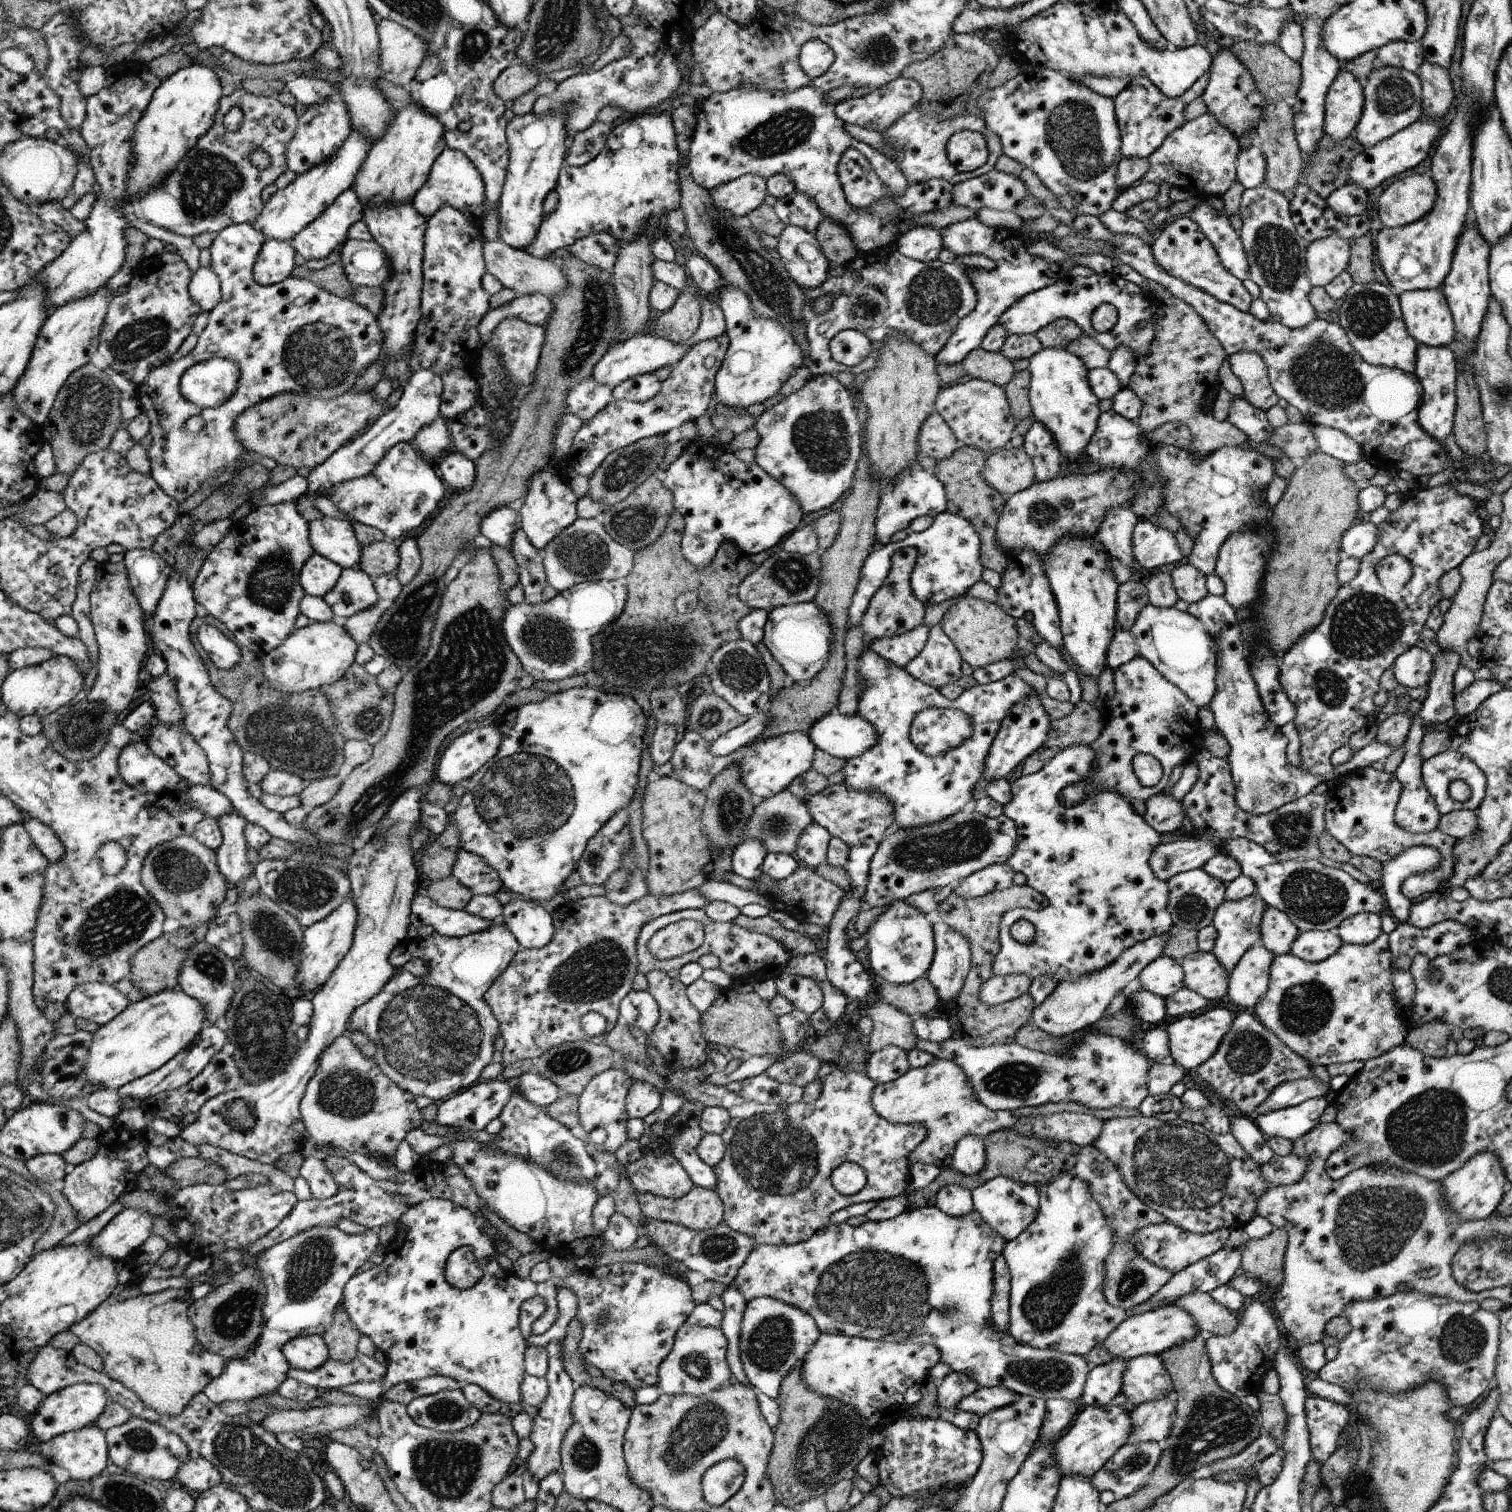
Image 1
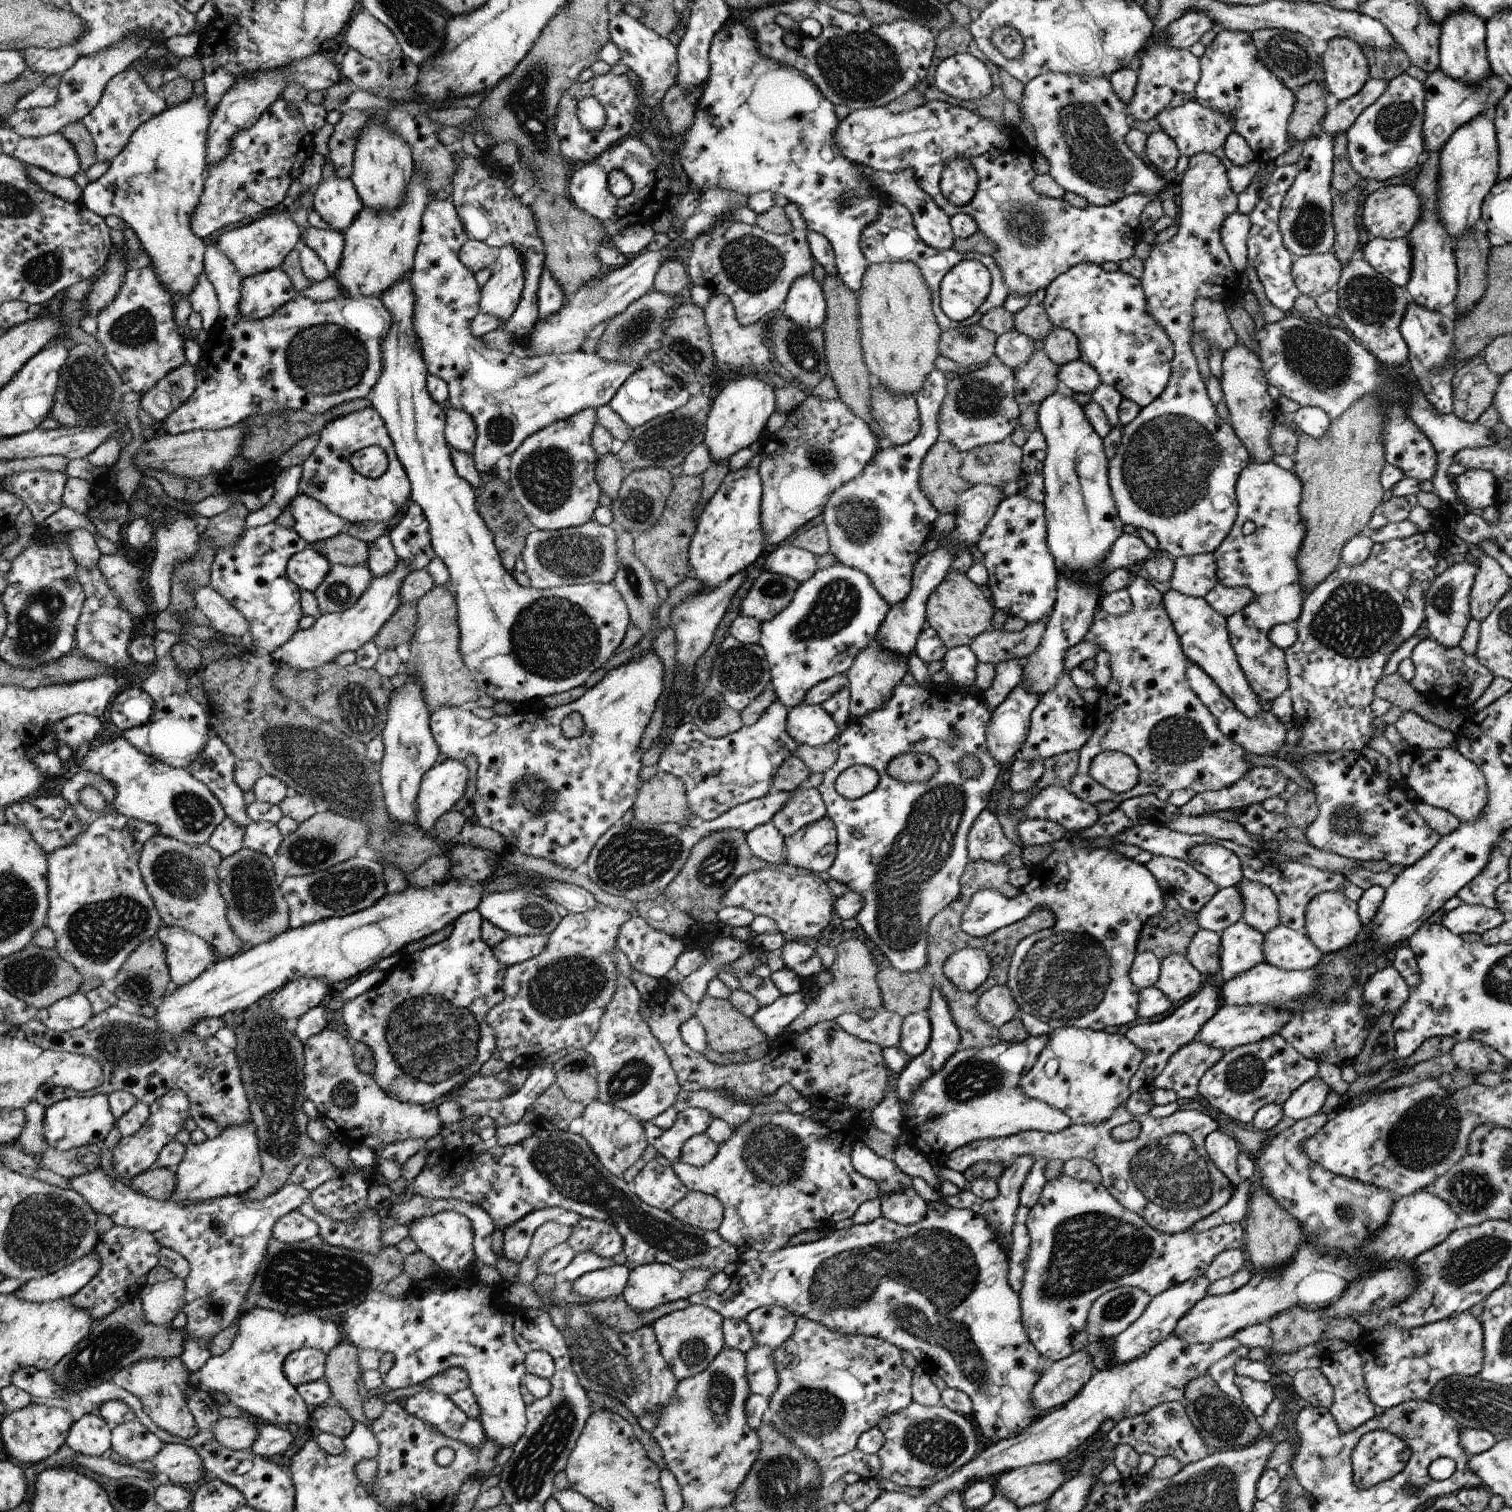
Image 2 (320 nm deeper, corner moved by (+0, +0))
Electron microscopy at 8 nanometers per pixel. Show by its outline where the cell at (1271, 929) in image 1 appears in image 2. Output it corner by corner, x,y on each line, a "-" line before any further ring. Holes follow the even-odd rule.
1242,880
1236,886
1242,895
1242,918
1262,934
1272,930
1279,922
1277,896
1265,884

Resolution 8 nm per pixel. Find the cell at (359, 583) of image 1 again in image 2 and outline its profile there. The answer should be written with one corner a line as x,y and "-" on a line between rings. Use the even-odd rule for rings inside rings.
366,563
333,565
324,582
313,592
321,614
339,613
352,608
368,590
373,577

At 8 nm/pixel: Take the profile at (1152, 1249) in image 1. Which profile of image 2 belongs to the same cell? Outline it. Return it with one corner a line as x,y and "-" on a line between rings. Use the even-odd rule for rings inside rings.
1061,1174
1054,1180
1049,1180
1040,1193
1038,1202
1030,1209
1028,1218
1026,1219
1026,1226
1029,1237
1031,1238
1031,1245
1029,1248
1027,1262
1025,1263
1025,1273
1023,1278
1023,1285
1019,1293
1019,1303
1021,1308
1021,1319
1024,1325
1026,1334
1030,1342
1036,1347
1036,1350
1043,1354
1050,1363
1054,1363
1070,1356
1074,1352
1071,1347
1072,1338
1075,1334
1085,1330
1086,1319
1092,1303
1105,1292
1111,1291
1118,1287
1138,1287
1144,1292
1147,1292
1151,1297
1168,1290
1171,1286
1182,1284
1190,1279
1197,1279
1200,1275
1206,1275
1208,1265
1214,1260
1214,1257
1223,1250
1244,1248
1245,1244
1245,1230
1239,1222
1226,1223
1218,1225
1217,1227
1202,1231
1201,1233
1176,1233
1170,1235
1152,1228
1141,1216
1135,1212
1128,1211
1124,1208
1107,1190
1106,1187
1100,1183
1093,1183
1090,1181
1081,1181
1068,1175

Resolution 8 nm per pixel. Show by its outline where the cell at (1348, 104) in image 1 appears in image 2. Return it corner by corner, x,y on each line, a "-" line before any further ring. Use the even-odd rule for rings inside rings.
1331,38
1320,60
1324,68
1324,84
1339,101
1356,94
1369,79
1368,59
1355,40

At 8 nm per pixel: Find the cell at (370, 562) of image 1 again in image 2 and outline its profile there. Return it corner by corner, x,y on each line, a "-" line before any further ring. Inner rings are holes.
340,532
334,538
321,540
310,547
325,556
332,566
367,564
369,560
369,544
350,533

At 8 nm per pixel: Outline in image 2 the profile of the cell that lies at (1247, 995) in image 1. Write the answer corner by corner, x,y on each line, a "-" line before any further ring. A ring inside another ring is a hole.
1242,917
1220,933
1220,979
1233,979
1257,964
1264,963
1264,934
1252,928

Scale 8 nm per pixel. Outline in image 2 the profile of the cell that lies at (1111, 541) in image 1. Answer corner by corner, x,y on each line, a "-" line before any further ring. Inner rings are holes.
1137,576
1129,584
1129,595
1132,601
1131,611
1114,616
1108,614
1103,607
1098,607
1090,630
1083,640
1096,644
1111,654
1111,681
1103,688
1095,708
1096,724
1086,744
1079,750
1079,765
1072,777
1069,790
1078,798
1090,804
1112,801
1117,804
1123,800
1156,793
1160,788
1170,792
1178,789
1191,789
1195,793
1219,791
1238,782
1251,768
1247,761
1247,750
1226,738
1214,715
1189,687
1185,673
1187,656
1180,646
1172,621
1163,605
1163,594
1150,582
-
1104,751
1120,751
1132,757
1139,768
1139,781
1134,788
1123,793
1113,793
1104,785
1096,782
1089,773
1091,760

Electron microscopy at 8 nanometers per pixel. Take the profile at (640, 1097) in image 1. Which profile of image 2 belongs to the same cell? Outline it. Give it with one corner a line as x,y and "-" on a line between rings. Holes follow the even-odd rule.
616,971
615,984
617,990
612,1002
608,1004
608,1008
602,1016
600,1027
596,1031
593,1042
588,1044
584,1050
593,1058
593,1064
597,1070
598,1092
596,1092
596,1099
625,1110
645,1123
653,1121
673,1106
678,1093
681,1091
681,1083
677,1079
677,1071
673,1068
672,1061
661,1041
653,1035
652,1029
648,1028
648,1024
642,1020
638,1011
642,1000
641,993
638,992
633,981
622,972

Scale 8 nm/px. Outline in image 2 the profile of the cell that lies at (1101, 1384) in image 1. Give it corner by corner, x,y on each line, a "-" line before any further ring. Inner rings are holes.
1200,1275
1197,1279
1190,1279
1182,1284
1171,1286
1168,1290
1151,1297
1151,1301
1142,1316
1112,1340
1113,1360
1110,1365
1130,1363
1131,1360
1148,1353
1154,1345
1172,1334
1178,1321
1199,1300
1202,1300
1202,1297
1207,1295
1210,1285
1210,1279
1206,1275

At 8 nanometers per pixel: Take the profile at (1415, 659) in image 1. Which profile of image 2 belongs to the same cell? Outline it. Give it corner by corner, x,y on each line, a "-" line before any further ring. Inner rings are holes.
1427,638
1413,648
1410,657
1415,666
1415,675
1409,683
1434,706
1448,705
1456,710
1471,711
1474,702
1481,698
1495,679
1492,672
1478,662
1476,655
1466,654
1459,644
1447,647

